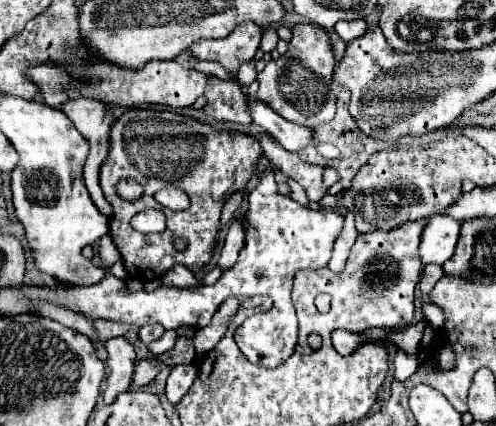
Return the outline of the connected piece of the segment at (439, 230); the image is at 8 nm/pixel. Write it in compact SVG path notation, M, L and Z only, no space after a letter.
M436 214L430 216L420 236L420 260L422 264L444 264L452 258L458 244L460 222L452 216Z

